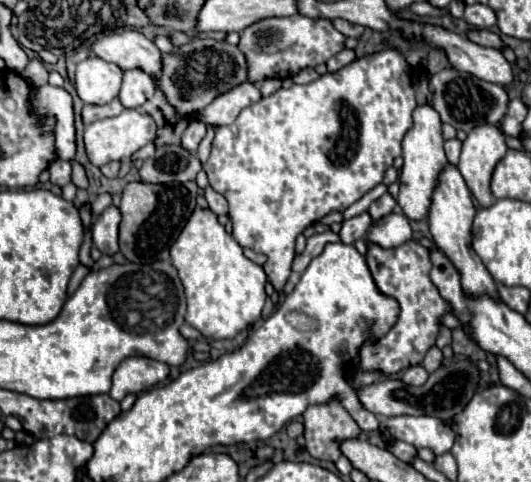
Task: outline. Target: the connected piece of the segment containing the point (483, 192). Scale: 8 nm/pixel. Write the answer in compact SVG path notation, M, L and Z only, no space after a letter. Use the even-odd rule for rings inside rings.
M482 124L472 128L462 142L458 170L482 206L490 206L494 202L490 192L490 176L506 150L506 138L496 124Z

